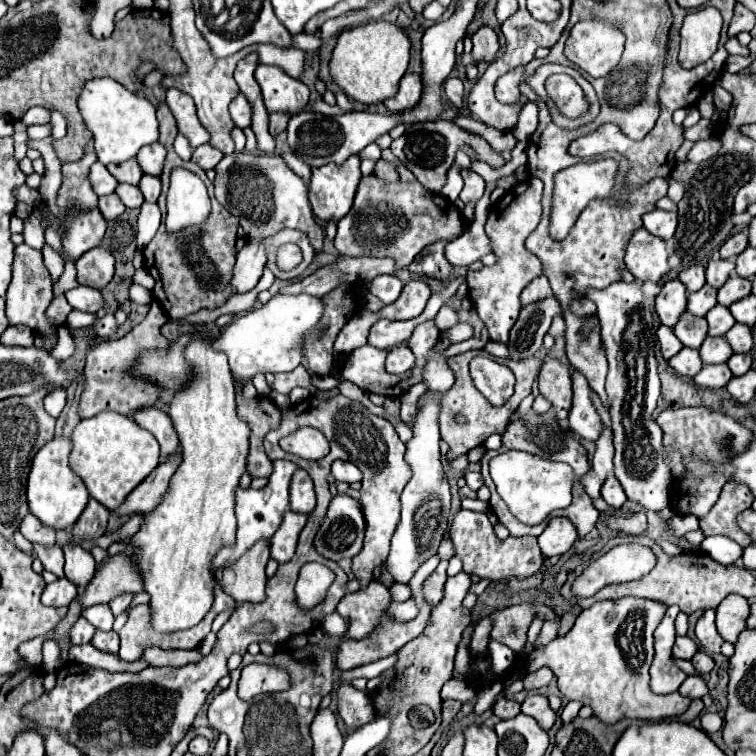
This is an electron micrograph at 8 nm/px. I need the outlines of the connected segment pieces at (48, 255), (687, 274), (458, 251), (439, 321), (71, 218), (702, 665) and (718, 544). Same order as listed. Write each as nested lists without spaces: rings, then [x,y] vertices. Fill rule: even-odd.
[[[46,245],[46,247],[44,247],[42,255],[44,255],[44,263],[46,263],[48,271],[50,271],[52,281],[58,281],[58,277],[60,277],[60,275],[62,275],[62,271],[64,271],[64,261],[60,259],[60,255],[58,255],[50,245]]]
[[[700,263],[692,265],[692,267],[684,269],[678,279],[684,283],[684,287],[686,287],[688,293],[694,293],[694,291],[702,289],[704,283],[706,283],[706,279],[704,279],[704,267]]]
[[[511,175],[501,178],[493,184],[486,184],[484,195],[475,206],[470,229],[464,235],[460,235],[458,239],[450,241],[444,249],[444,255],[450,261],[450,265],[470,265],[470,263],[478,261],[482,255],[492,253],[490,239],[484,233],[484,226],[491,206],[490,194],[496,187],[502,187],[508,191],[517,183],[516,177]]]
[[[442,307],[440,311],[438,311],[438,315],[434,317],[434,323],[436,323],[436,327],[438,329],[450,329],[450,327],[454,327],[456,323],[458,323],[458,315],[456,315],[456,309],[452,309],[452,307]]]
[[[98,209],[70,213],[66,219],[64,251],[70,257],[82,257],[86,251],[98,247],[106,233],[106,221]]]
[[[698,651],[698,653],[692,657],[692,665],[696,667],[696,671],[698,671],[700,675],[706,675],[706,673],[710,673],[710,671],[712,671],[714,661],[712,661],[712,657],[710,657],[710,655],[706,655],[704,651]]]
[[[708,537],[706,541],[702,541],[702,545],[708,545],[706,549],[718,549],[718,563],[722,565],[732,565],[742,555],[742,547],[728,537]]]

